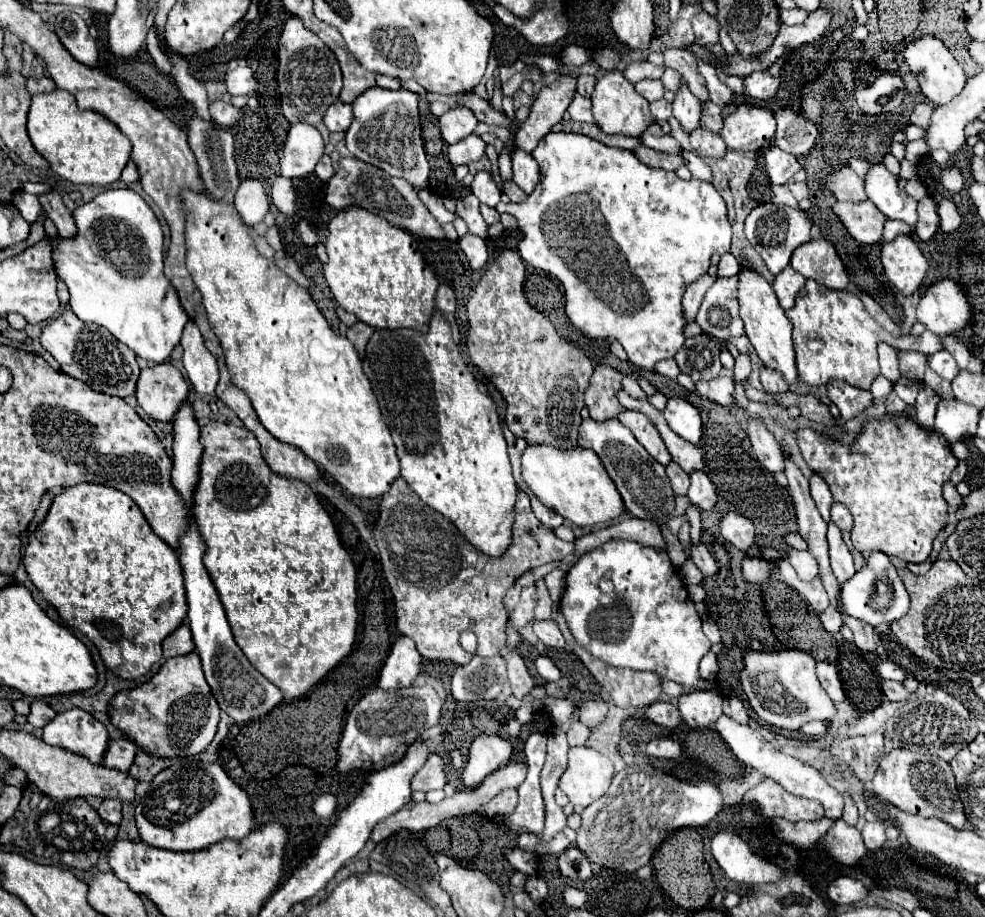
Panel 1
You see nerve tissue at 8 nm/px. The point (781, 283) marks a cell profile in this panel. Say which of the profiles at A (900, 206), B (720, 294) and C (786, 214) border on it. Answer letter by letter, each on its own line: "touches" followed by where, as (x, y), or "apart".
A: apart
B: apart
C: touches (782, 270)

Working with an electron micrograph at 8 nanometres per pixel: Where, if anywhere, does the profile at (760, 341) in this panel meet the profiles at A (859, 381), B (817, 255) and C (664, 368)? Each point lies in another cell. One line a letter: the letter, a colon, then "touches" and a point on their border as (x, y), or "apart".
A: touches (793, 345)
B: apart
C: apart

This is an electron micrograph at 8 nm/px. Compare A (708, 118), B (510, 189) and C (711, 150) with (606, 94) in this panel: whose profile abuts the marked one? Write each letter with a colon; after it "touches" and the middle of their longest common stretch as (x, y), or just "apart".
A: apart
B: apart
C: apart

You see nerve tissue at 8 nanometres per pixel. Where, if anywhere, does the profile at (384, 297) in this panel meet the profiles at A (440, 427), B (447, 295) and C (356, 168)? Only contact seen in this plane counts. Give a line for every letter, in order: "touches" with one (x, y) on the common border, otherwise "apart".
A: touches (409, 328)
B: touches (435, 296)
C: touches (379, 216)

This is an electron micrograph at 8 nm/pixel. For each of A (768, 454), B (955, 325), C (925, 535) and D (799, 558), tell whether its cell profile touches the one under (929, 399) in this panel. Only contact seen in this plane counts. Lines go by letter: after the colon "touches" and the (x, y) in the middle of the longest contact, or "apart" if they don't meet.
A: apart
B: apart
C: touches (924, 427)
D: apart

